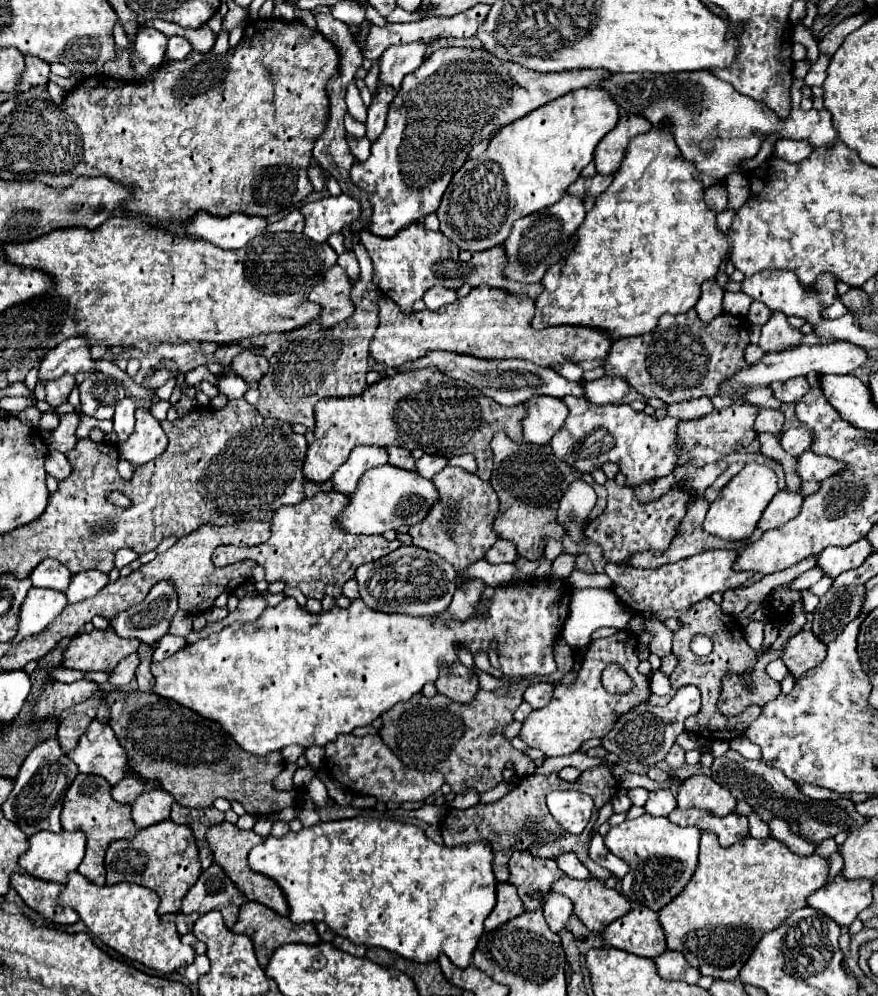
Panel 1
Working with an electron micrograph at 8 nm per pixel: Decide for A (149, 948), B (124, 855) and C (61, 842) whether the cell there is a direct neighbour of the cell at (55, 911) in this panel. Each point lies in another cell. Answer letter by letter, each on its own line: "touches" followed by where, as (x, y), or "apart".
A: touches (70, 909)
B: apart
C: touches (44, 879)

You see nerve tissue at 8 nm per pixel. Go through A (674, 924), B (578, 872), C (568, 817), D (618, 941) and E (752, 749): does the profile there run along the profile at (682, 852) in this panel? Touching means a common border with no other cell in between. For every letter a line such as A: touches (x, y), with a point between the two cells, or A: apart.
A: touches (690, 878)
B: apart
C: apart
D: touches (646, 907)
E: apart

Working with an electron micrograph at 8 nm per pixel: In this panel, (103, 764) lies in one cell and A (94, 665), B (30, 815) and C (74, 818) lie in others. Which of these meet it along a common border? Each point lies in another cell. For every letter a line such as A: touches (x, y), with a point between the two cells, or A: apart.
A: apart
B: touches (73, 763)
C: touches (98, 775)

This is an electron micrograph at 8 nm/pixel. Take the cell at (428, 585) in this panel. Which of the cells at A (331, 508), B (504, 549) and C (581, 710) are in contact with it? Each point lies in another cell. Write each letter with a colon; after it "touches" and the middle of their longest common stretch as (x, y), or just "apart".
A: touches (374, 560)
B: apart
C: apart

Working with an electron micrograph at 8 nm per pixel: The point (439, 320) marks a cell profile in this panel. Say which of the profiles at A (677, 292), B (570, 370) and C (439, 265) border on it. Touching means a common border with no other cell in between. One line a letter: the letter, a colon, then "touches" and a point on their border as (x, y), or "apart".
A: touches (566, 324)
B: touches (564, 362)
C: touches (505, 289)

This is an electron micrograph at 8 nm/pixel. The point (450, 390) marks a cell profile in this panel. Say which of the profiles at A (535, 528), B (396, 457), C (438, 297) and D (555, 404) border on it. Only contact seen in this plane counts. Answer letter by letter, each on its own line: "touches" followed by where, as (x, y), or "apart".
A: touches (491, 449)
B: touches (399, 445)
C: apart
D: touches (522, 422)

